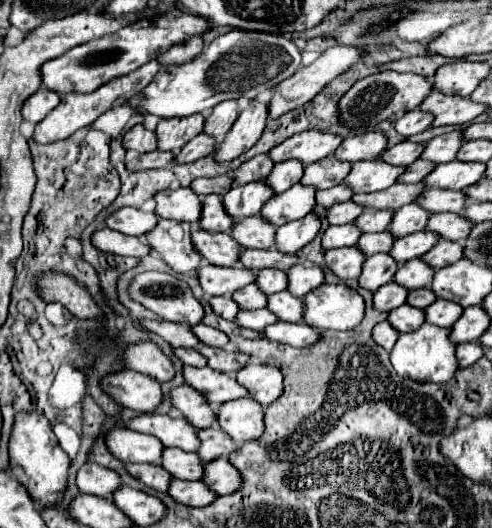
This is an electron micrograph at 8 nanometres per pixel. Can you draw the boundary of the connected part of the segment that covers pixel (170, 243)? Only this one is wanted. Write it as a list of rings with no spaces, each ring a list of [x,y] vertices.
[[[160,218],[156,228],[144,234],[152,252],[158,252],[160,258],[178,274],[196,270],[200,266],[202,256],[196,252],[190,240],[190,224],[164,220]]]

